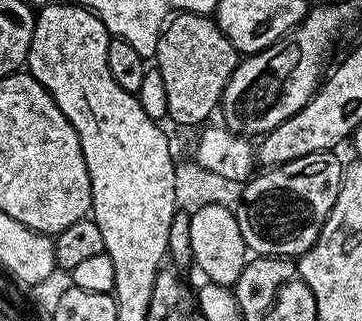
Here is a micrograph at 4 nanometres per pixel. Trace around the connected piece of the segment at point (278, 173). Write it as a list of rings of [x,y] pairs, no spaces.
[[[332,151],[307,154],[303,158],[295,158],[286,164],[270,167],[260,176],[254,175],[244,185],[241,192],[241,205],[236,205],[235,215],[239,222],[239,234],[243,234],[243,242],[250,253],[258,257],[304,257],[315,246],[331,210],[335,206],[335,198],[339,198],[343,160],[333,156]]]

